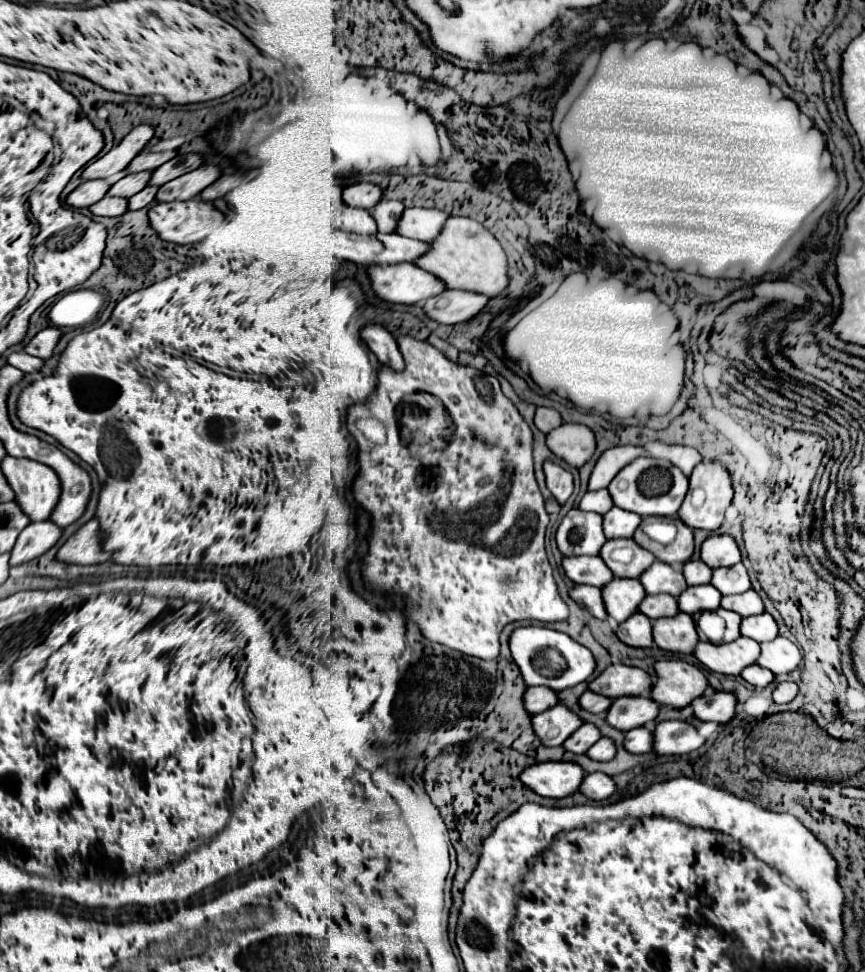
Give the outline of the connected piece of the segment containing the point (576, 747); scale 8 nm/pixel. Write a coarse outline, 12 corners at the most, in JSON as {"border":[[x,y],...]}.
{"border":[[593,723],[581,725],[563,743],[571,753],[587,753],[601,739]]}

